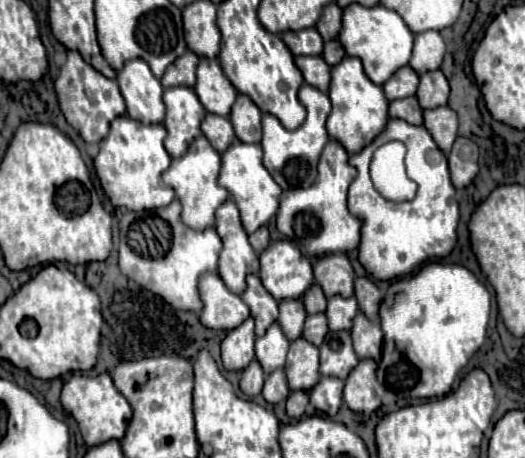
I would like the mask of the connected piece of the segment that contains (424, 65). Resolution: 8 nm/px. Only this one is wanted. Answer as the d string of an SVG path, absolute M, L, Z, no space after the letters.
M422 32L414 36L414 50L410 58L410 66L418 76L430 70L438 70L446 54L444 40L438 32Z

